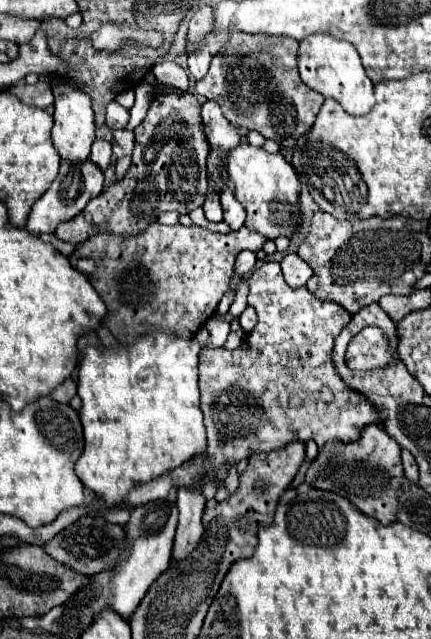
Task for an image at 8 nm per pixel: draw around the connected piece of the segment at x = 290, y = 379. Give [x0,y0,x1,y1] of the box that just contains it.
[114,262,382,510]

